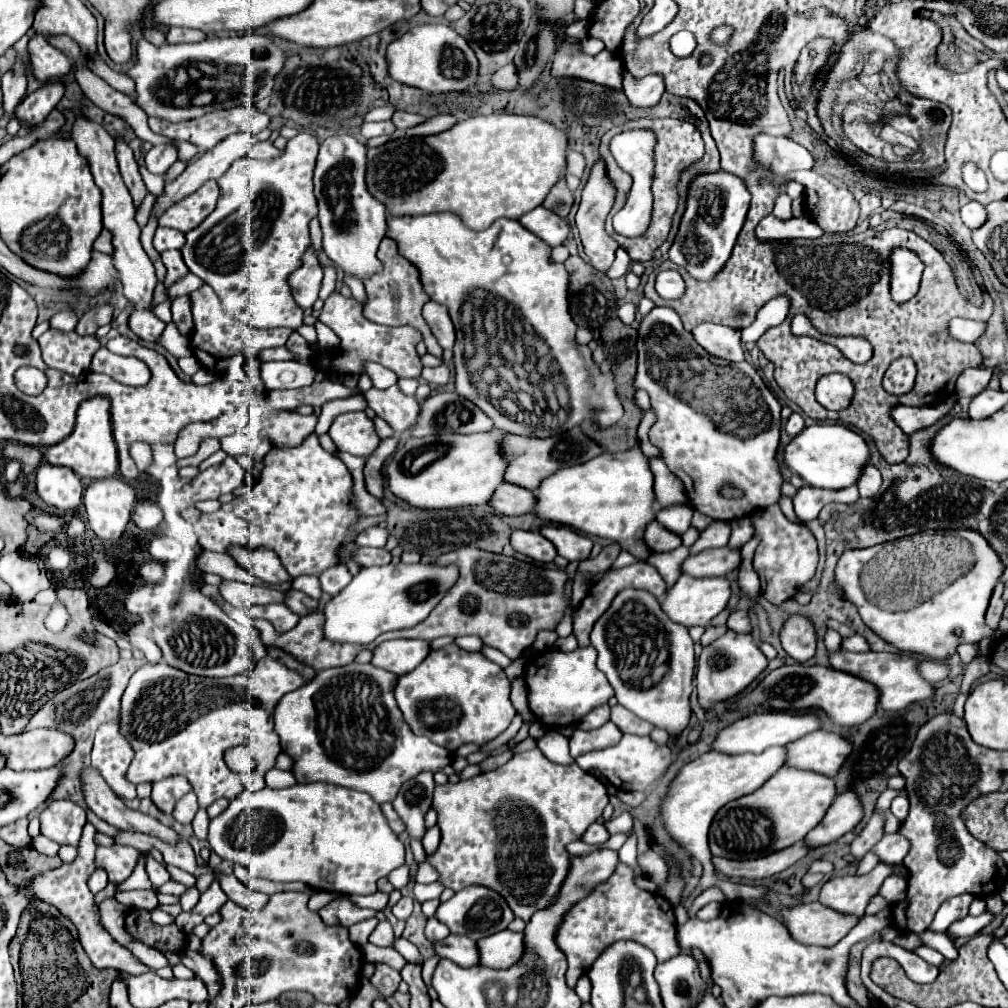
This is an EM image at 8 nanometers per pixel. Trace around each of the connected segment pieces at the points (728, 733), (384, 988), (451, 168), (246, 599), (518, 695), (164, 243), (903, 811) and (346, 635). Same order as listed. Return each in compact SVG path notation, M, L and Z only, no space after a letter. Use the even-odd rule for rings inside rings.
M756 712L750 714L730 726L726 726L714 740L712 750L720 750L724 754L742 754L742 752L754 752L760 754L762 750L770 746L786 746L814 730L820 730L822 722L816 714L790 714L790 712Z
M380 962L380 964L374 964L374 974L372 974L370 980L384 999L387 999L398 990L398 984L402 982L402 976L400 976L400 972L390 968L388 964Z
M518 114L472 116L436 136L410 138L400 134L384 146L368 148L366 184L370 194L374 194L374 198L378 198L394 216L458 212L468 228L486 230L498 218L518 220L522 214L540 206L554 182L558 182L566 170L566 150L566 132L542 118Z
M224 580L220 586L220 592L226 602L232 606L252 606L252 604L272 604L272 602L284 602L286 592L274 590L274 588L262 588L262 586L248 586L244 582L228 582Z
M522 678L516 680L516 682L512 682L512 694L510 694L510 700L512 700L514 708L516 708L518 712L522 712L522 716L524 716L526 722L532 722L532 720L534 720L534 716L530 714L530 708L528 708L526 686L524 686L524 680L522 680Z
M156 228L156 236L154 236L154 246L158 252L176 248L180 250L184 246L184 234L174 230L174 228Z
M898 796L898 798L894 798L894 802L892 802L892 814L900 820L900 822L904 822L906 820L906 816L908 816L908 810L910 810L910 802L908 802L908 796Z
M400 562L396 566L386 564L362 568L360 574L354 576L352 582L324 606L324 634L334 642L370 644L384 632L412 628L426 620L456 580L458 566L440 566L432 562Z

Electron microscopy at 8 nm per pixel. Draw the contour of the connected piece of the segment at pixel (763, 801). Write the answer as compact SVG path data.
M784 766L762 788L728 802L718 810L710 826L710 850L714 856L736 860L762 858L774 850L792 846L794 842L804 840L806 834L822 822L834 798L834 778Z

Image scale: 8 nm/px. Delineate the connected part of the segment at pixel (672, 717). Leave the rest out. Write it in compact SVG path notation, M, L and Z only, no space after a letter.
M626 588L618 592L610 608L594 624L590 640L598 650L598 668L606 674L624 708L674 738L688 728L696 666L694 642L686 626L672 622L664 614L658 598L648 590Z

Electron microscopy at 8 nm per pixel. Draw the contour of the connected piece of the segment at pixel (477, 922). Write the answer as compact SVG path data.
M468 886L462 892L456 892L454 898L450 898L448 902L438 906L434 916L442 924L446 924L452 934L468 936L472 940L486 938L486 936L490 936L494 932L500 932L500 930L508 928L508 924L514 920L514 914L508 908L506 900L500 894L496 894L494 890L488 890L484 886Z

